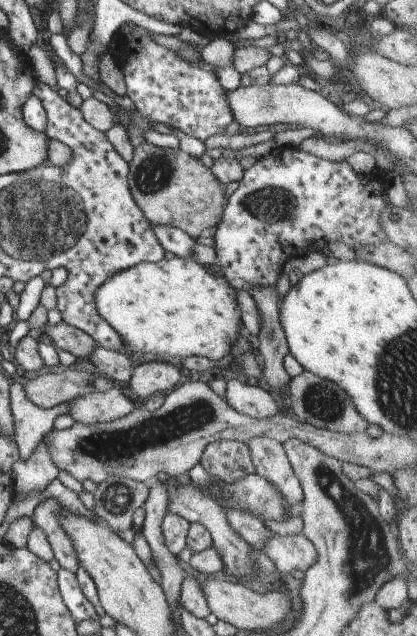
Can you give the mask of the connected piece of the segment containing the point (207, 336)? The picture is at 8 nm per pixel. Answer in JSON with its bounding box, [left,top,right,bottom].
[94,257,244,362]

